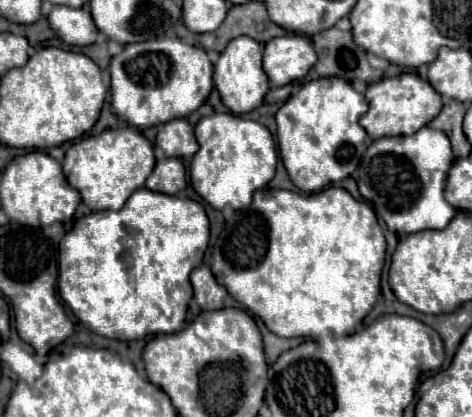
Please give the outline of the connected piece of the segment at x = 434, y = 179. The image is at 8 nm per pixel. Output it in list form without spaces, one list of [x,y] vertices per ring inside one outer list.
[[[422,127],[414,135],[382,137],[364,153],[358,189],[394,233],[444,229],[456,215],[456,209],[444,199],[444,179],[452,161],[448,137],[432,127]]]

